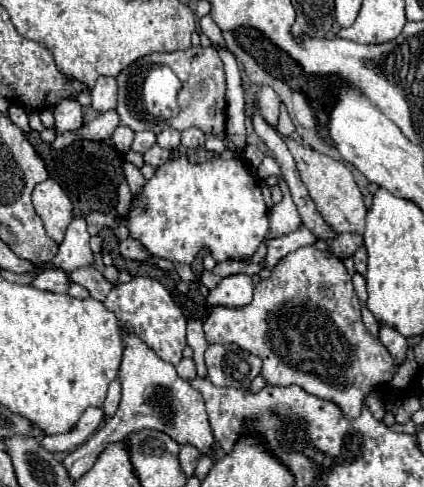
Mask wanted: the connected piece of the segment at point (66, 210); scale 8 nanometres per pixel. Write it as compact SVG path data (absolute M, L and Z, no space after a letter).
M49 178L35 186L33 206L35 206L35 212L41 216L49 238L61 244L65 238L65 230L73 220L73 204L69 196L55 180Z

